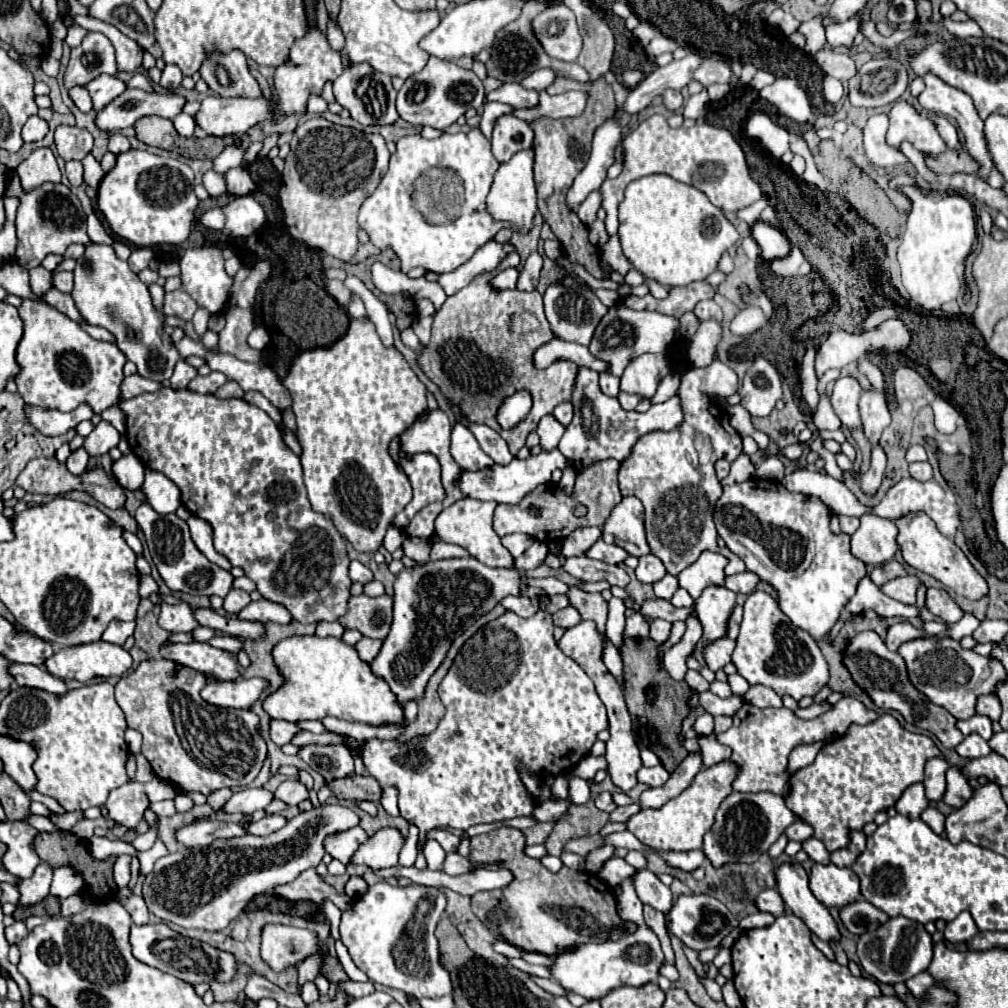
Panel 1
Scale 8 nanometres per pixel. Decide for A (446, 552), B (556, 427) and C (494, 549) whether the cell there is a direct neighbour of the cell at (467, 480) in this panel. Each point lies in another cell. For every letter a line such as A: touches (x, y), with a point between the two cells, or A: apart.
A: apart
B: touches (550, 450)
C: touches (481, 500)

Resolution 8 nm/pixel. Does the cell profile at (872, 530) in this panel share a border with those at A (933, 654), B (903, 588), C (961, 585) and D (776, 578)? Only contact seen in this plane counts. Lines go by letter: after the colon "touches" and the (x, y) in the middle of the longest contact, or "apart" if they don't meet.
A: apart
B: apart
C: touches (896, 534)
D: touches (853, 555)

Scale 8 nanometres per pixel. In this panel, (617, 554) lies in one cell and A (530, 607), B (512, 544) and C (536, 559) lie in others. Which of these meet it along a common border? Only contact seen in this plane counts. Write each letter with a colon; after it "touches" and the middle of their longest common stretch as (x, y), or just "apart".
A: apart
B: apart
C: apart

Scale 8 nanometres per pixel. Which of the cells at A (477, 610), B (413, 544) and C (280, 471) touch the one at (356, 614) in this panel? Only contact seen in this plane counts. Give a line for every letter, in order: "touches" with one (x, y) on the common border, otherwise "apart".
A: touches (392, 617)
B: apart
C: touches (345, 609)

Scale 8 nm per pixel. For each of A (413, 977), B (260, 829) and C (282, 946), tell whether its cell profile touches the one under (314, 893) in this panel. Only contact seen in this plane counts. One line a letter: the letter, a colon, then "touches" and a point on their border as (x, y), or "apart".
A: touches (351, 909)
B: apart
C: apart

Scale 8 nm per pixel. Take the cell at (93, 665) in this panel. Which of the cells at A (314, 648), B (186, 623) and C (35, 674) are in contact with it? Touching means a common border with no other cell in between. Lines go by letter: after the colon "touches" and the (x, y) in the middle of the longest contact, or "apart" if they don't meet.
A: apart
B: apart
C: touches (52, 674)

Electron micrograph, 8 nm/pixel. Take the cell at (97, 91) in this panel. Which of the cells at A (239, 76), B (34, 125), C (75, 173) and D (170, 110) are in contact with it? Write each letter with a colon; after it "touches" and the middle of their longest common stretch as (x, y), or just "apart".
A: apart
B: apart
C: apart
D: touches (111, 101)

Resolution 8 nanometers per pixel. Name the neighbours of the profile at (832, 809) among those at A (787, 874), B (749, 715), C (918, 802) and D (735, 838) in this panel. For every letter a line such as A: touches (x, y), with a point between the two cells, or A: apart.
A: apart
B: touches (854, 724)
C: touches (905, 789)
D: touches (790, 808)

